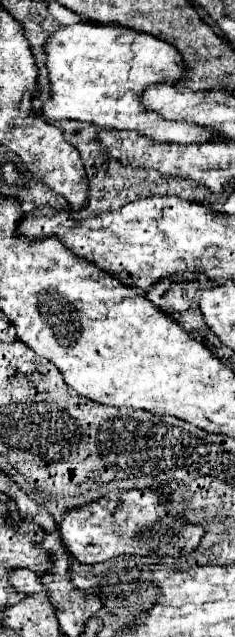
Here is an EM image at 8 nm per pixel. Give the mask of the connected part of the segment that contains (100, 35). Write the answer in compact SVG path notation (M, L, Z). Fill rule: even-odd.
M74 23L60 25L44 43L46 69L50 79L50 97L42 113L48 119L76 119L104 129L128 129L152 141L200 143L218 137L210 129L188 123L164 121L140 103L140 91L152 83L174 83L182 77L182 57L166 41L136 33L116 23Z

